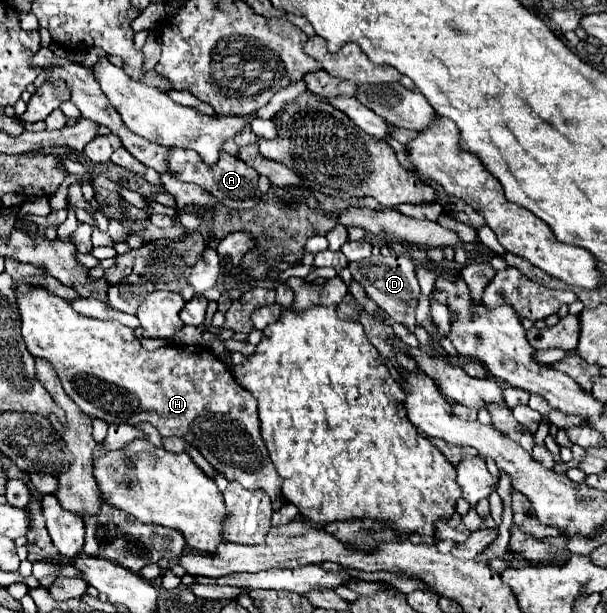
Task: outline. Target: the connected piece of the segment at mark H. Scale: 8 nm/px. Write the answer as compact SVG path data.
M43 288L17 292L17 302L21 312L21 336L27 344L27 350L35 358L45 358L53 364L63 390L81 408L81 412L101 418L109 424L149 422L159 430L161 436L179 436L193 444L217 472L225 474L227 482L239 482L251 492L263 490L271 500L283 500L283 478L277 474L275 464L269 458L269 450L261 438L255 396L241 388L229 366L213 352L205 350L205 346L169 344L165 348L147 352L131 328L119 322L103 322L83 316L75 312L63 298Z

